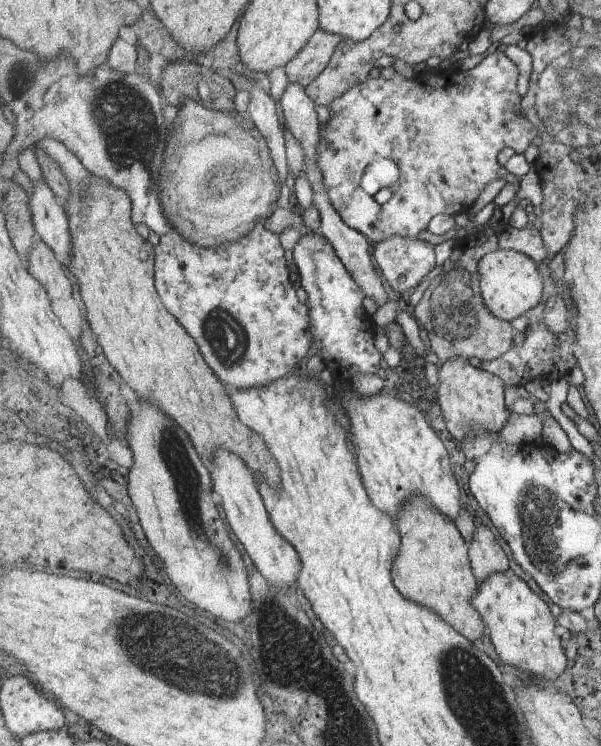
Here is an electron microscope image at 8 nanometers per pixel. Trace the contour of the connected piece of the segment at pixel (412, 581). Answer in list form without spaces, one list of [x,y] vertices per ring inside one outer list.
[[[413,496],[397,516],[401,546],[391,564],[394,583],[401,594],[421,606],[437,612],[471,643],[485,635],[485,622],[472,606],[481,584],[473,573],[470,546],[463,540],[453,520],[443,514],[429,498]]]

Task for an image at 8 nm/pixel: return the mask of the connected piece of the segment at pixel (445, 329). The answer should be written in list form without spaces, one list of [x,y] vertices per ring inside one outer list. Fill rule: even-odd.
[[[497,223],[496,226],[474,233],[473,240],[457,242],[443,268],[441,281],[440,277],[430,280],[421,299],[412,308],[415,320],[427,329],[432,352],[443,364],[457,357],[497,360],[514,346],[510,322],[491,315],[484,304],[478,272],[482,258],[500,250],[500,236],[506,226],[509,224]]]

